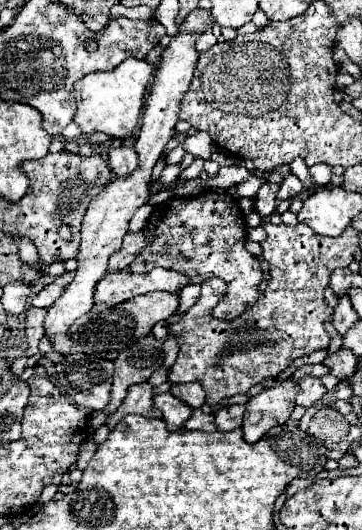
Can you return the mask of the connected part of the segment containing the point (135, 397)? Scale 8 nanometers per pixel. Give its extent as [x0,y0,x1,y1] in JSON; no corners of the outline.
[108,383,160,429]

